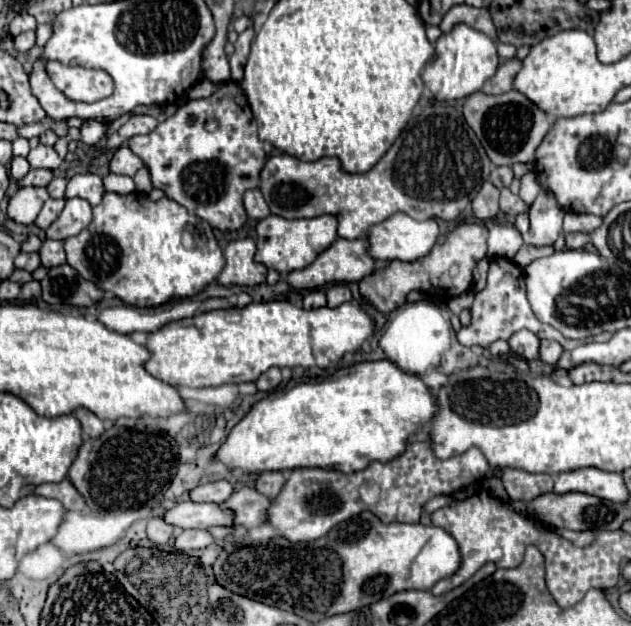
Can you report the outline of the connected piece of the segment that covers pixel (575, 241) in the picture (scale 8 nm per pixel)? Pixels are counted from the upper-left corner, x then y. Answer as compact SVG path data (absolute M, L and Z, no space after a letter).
M583 232L565 234L565 238L567 238L567 248L573 248L573 250L581 250L585 248L585 244L589 244L589 234L583 234Z

